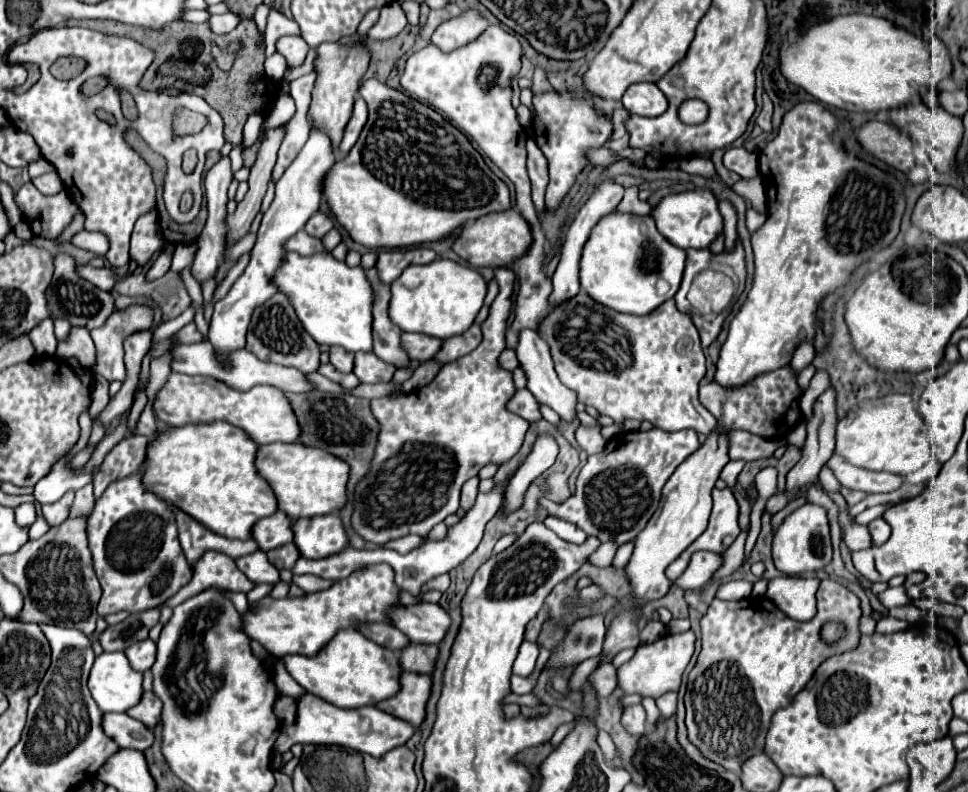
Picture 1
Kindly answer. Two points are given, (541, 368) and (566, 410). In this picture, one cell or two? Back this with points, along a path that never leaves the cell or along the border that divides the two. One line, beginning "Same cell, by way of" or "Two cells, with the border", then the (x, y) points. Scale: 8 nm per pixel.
Same cell, by way of (557, 401)

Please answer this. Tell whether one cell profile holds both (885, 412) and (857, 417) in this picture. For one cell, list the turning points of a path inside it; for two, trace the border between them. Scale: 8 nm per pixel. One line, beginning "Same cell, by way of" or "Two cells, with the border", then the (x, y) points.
Same cell, by way of (871, 419)

